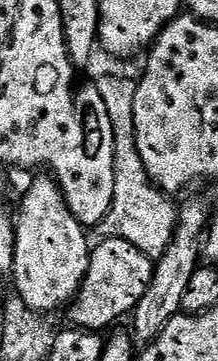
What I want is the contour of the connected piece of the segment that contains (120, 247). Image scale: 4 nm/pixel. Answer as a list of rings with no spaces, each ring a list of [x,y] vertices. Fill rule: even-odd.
[[[106,236],[102,242],[90,250],[88,270],[85,273],[84,281],[77,293],[77,298],[68,308],[69,317],[74,322],[76,328],[88,331],[102,332],[103,329],[119,320],[125,318],[137,307],[144,293],[150,287],[151,277],[154,275],[154,260],[149,255],[142,253],[141,250],[131,245],[129,241],[122,238]]]

